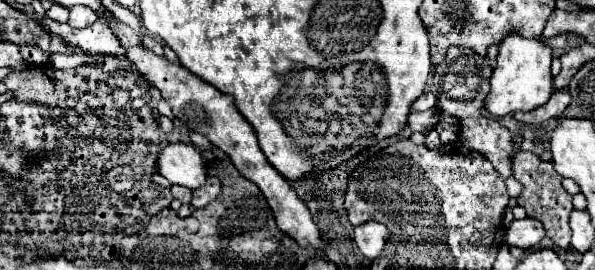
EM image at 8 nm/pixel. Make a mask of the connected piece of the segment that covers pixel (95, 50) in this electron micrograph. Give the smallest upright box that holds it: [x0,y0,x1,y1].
[37,16,123,56]

